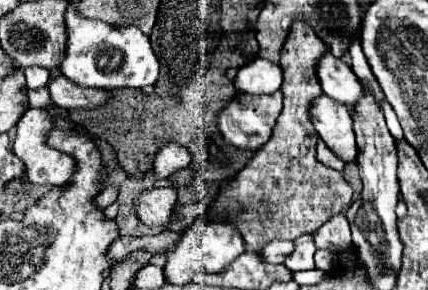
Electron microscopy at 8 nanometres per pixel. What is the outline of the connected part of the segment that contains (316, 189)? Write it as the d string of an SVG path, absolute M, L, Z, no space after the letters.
M294 22L288 40L282 48L284 70L284 110L276 122L272 138L262 146L254 158L238 172L238 176L218 192L216 200L206 210L206 218L212 222L230 222L242 234L246 248L252 252L262 250L266 242L274 238L294 240L302 234L318 230L334 214L346 212L352 202L352 188L344 176L336 170L322 166L316 158L318 132L312 126L310 106L312 100L322 94L318 86L318 58L328 48L314 34L306 22Z

